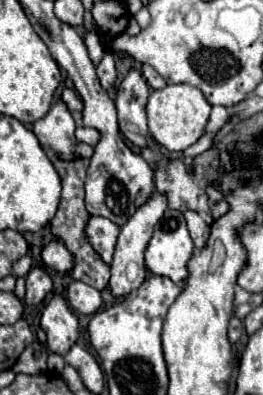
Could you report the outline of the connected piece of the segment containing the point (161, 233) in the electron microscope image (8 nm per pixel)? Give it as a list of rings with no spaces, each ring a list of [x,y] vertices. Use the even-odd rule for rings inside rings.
[[[166,209],[162,219],[154,225],[154,235],[146,249],[146,267],[154,275],[164,275],[174,283],[180,283],[188,277],[188,261],[192,251],[194,245],[182,211]]]

